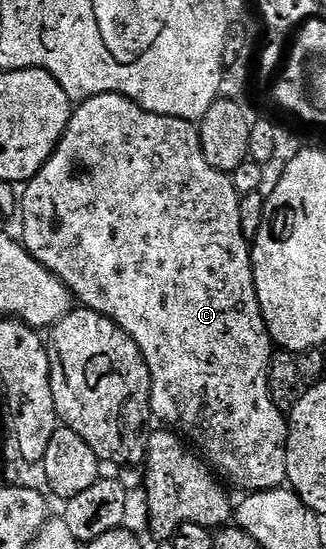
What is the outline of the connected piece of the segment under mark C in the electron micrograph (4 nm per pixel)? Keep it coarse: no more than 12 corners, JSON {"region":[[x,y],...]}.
{"region":[[115,93],[20,197],[223,482],[286,480],[242,197]]}

